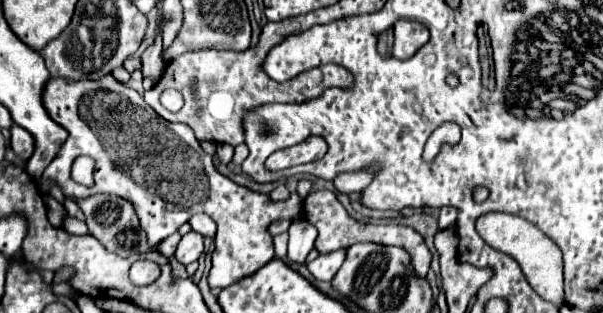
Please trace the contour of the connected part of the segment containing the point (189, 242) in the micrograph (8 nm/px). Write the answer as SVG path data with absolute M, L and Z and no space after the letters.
M189 232L181 238L179 246L177 246L177 252L175 252L175 258L181 262L181 264L189 264L189 262L195 262L199 260L199 256L203 254L203 236L197 234L197 232Z

